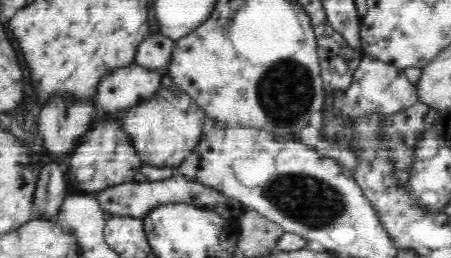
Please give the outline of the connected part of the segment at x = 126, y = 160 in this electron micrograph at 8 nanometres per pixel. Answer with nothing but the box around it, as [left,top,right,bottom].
[69,121,142,194]

